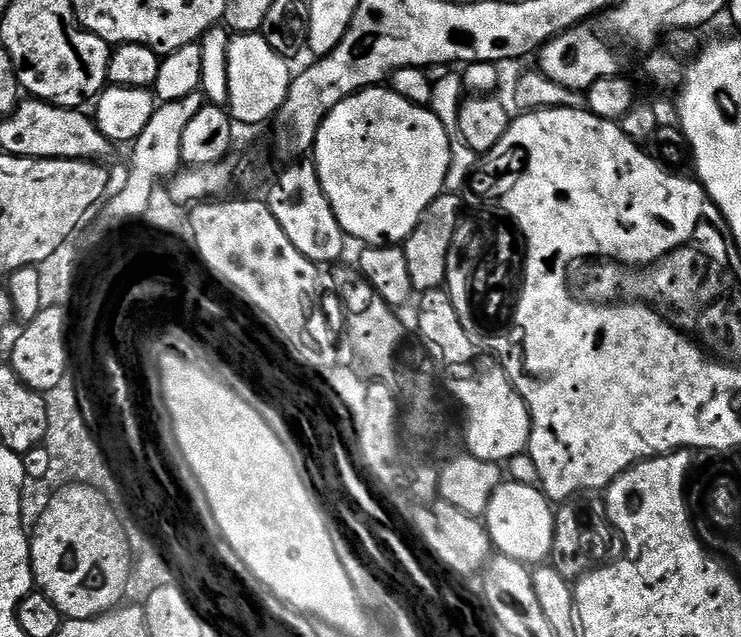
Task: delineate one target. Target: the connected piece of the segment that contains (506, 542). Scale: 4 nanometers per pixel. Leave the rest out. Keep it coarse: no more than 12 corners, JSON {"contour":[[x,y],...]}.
{"contour":[[501,482],[482,517],[493,549],[552,555],[556,514],[537,486]]}

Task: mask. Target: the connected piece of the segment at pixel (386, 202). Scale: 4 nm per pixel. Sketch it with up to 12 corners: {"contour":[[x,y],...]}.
{"contour":[[391,87],[338,102],[314,163],[345,237],[403,245],[449,125]]}

